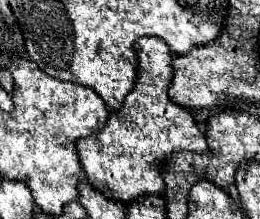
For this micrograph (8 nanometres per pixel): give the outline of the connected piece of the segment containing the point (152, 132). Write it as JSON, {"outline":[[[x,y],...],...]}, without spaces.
{"outline":[[[159,38],[135,42],[139,58],[139,80],[123,100],[121,112],[111,112],[107,126],[97,136],[77,142],[77,152],[87,180],[109,200],[133,202],[147,194],[163,194],[163,160],[171,152],[207,152],[207,138],[195,124],[189,110],[169,100],[167,90],[173,80],[173,56]]]}

